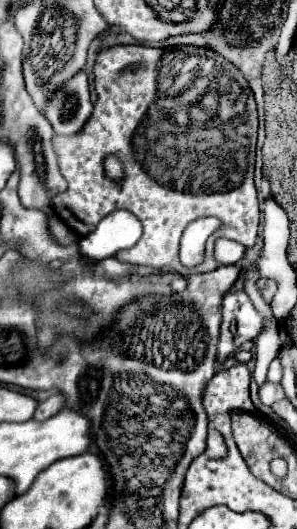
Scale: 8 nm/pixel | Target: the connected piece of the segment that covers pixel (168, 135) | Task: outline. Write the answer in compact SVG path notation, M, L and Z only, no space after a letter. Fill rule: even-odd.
M114 45L114 47L108 47L108 49L102 49L96 57L96 63L94 63L94 87L96 87L96 105L94 105L94 113L92 117L88 119L88 123L84 125L84 129L74 135L74 137L54 137L54 149L58 153L58 163L60 163L60 171L64 175L64 179L68 181L68 191L58 195L54 199L54 209L58 213L58 217L72 229L76 231L78 235L88 235L96 229L96 223L100 223L100 219L104 219L104 215L112 213L112 211L118 211L118 209L126 209L130 213L134 213L142 225L144 225L144 235L142 239L138 241L136 247L132 249L126 249L126 251L120 251L116 255L116 259L124 261L124 263L132 263L132 265L150 265L150 267L156 267L156 269L168 269L168 271L176 271L180 275L192 275L192 273L206 273L206 271L212 271L216 267L214 263L214 257L212 257L212 251L214 251L214 243L216 239L220 237L226 237L231 240L240 241L244 247L253 247L257 239L259 225L261 221L261 212L258 199L256 199L256 189L254 189L254 149L256 149L256 129L258 129L258 115L256 115L256 103L254 103L254 95L252 95L252 89L248 87L248 81L244 79L244 75L240 73L240 69L236 65L232 65L228 59L224 59L222 55L218 55L216 51L210 51L210 49L198 49L198 47L174 47L174 49L154 49L154 47L144 47L144 45ZM128 63L134 63L138 69L136 71L126 71L122 67L128 67ZM206 95L208 95L208 107L206 107ZM176 121L188 121L188 125L170 125L170 123L176 123ZM110 153L116 153L122 163L124 163L124 171L126 171L126 179L122 183L112 183L106 175L104 175L104 157L110 155ZM68 215L74 215L76 221L68 221ZM198 217L218 217L224 227L214 233L206 243L206 257L202 261L202 265L196 265L196 267L184 267L178 259L178 241L182 237L182 231L186 229L188 223L192 223L192 219L198 219Z

